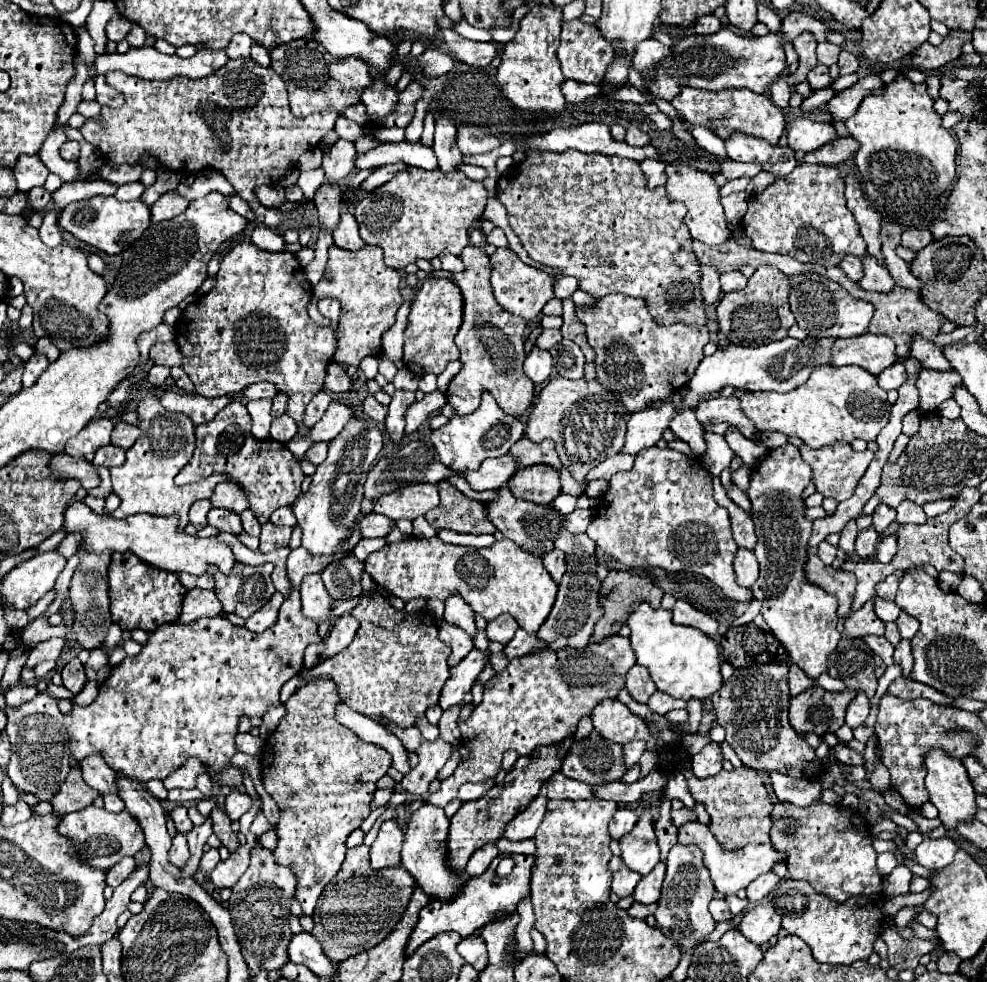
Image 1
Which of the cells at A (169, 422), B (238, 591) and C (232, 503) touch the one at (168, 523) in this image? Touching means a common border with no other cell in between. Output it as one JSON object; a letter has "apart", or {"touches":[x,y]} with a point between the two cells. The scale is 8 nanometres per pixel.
{"A":{"touches":[150,514]},"B":{"touches":[220,570]},"C":"apart"}

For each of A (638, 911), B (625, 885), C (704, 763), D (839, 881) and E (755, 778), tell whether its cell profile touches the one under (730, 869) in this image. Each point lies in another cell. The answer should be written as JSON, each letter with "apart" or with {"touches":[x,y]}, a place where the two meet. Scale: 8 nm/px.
{"A":"apart","B":"apart","C":"apart","D":{"touches":[777,851]},"E":{"touches":[732,849]}}

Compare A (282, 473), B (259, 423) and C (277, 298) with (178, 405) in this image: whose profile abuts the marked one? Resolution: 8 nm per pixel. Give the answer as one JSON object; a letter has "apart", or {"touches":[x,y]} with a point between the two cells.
{"A":{"touches":[215,415]},"B":"apart","C":{"touches":[212,397]}}

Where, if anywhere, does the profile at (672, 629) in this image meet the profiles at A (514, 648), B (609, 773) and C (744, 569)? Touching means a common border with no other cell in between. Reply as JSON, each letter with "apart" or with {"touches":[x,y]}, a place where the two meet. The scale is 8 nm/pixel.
{"A":"apart","B":"apart","C":"apart"}

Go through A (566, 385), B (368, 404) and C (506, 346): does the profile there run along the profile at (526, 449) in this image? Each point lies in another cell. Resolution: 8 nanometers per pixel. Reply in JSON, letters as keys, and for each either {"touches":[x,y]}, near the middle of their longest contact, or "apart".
{"A":{"touches":[552,443]},"B":"apart","C":"apart"}

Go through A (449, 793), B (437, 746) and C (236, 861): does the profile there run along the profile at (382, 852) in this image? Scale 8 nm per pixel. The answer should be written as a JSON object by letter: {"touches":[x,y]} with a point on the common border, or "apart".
{"A":"apart","B":"apart","C":"apart"}

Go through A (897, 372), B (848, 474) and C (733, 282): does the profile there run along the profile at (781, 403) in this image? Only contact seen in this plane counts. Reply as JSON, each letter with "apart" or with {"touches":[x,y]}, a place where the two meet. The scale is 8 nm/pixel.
{"A":{"touches":[878,384]},"B":{"touches":[826,444]},"C":"apart"}

